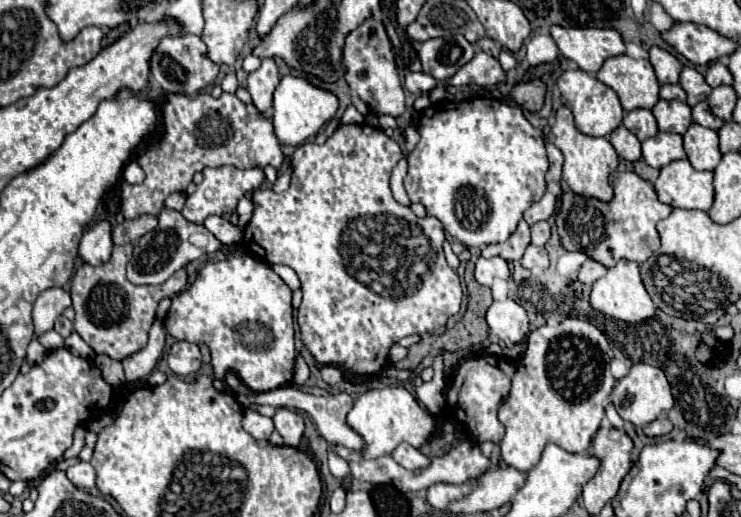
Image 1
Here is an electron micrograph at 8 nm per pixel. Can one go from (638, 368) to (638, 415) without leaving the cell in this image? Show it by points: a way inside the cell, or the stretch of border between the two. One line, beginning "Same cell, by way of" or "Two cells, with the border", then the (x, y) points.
Same cell, by way of (642, 392)

